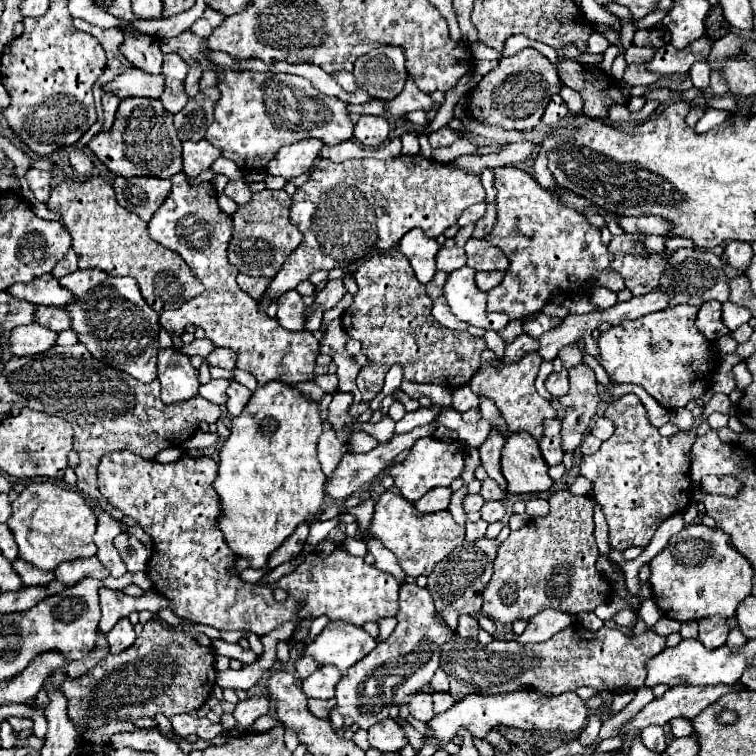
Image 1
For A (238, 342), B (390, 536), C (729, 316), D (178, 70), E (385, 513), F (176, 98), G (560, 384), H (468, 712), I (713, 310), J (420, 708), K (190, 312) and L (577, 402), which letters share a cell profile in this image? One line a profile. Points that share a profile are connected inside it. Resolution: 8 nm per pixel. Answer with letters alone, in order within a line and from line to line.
A K
B E
C
D F
G
H
I
J
L

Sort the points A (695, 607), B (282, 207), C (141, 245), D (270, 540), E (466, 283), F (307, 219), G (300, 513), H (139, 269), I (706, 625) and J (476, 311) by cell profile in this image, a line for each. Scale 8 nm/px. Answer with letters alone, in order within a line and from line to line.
A
B
C H
D G
E J
F
I

